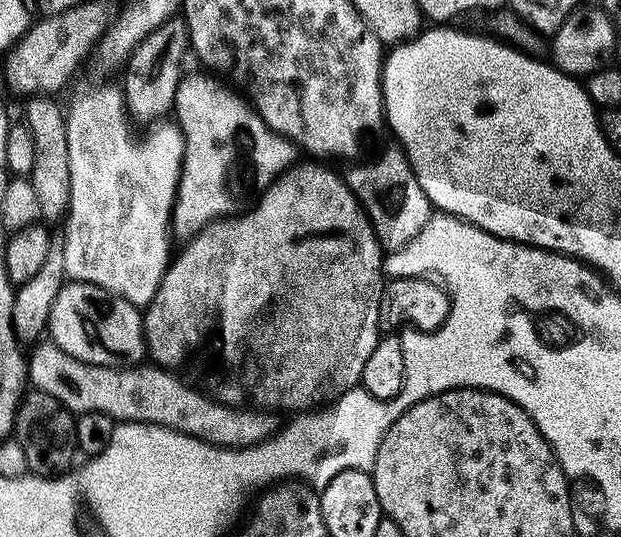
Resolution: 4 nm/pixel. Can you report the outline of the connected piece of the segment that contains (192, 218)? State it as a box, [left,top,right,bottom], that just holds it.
[172,73,296,241]

